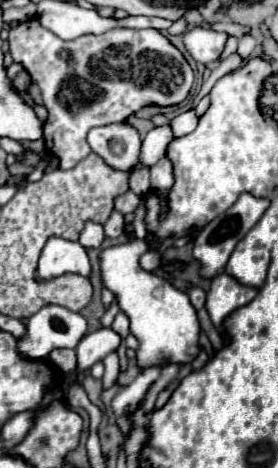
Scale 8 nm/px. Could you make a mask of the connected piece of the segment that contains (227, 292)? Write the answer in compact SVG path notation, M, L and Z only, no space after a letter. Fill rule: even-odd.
M221 272L213 278L211 288L207 292L207 310L211 316L211 322L215 328L221 330L221 322L229 312L235 308L251 302L255 298L257 290L251 286L243 286L237 278Z

